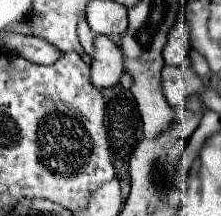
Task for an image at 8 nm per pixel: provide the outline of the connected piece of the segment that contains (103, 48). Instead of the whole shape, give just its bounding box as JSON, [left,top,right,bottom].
[91,35,123,87]

